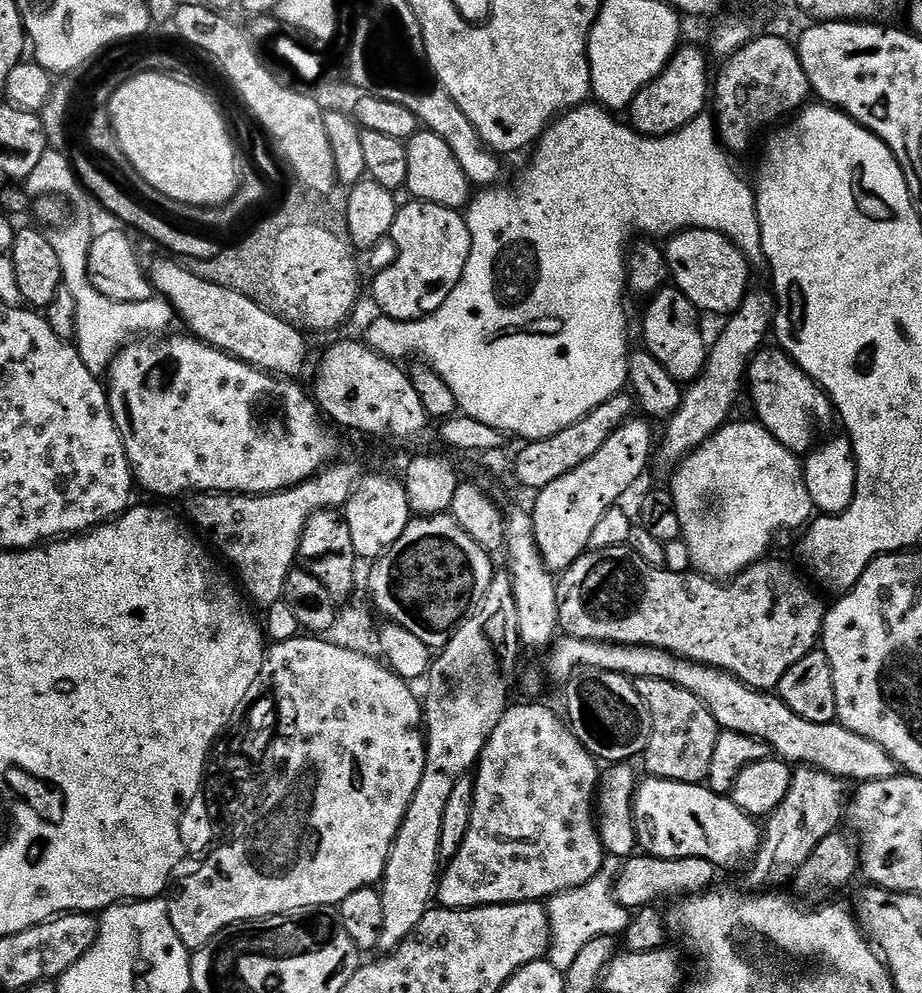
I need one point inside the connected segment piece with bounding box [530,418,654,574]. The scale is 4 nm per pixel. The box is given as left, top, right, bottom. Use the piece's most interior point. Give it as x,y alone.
566,512

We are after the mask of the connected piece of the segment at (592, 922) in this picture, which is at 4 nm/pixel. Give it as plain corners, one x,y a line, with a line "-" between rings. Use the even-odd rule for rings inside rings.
601,870
590,882
572,888
569,892
559,892
547,901
548,917
552,923
550,959
560,972
567,973
568,968
587,953
584,951
588,944
594,943
599,936
627,932
630,912
616,900
613,885
613,877
608,877
607,871

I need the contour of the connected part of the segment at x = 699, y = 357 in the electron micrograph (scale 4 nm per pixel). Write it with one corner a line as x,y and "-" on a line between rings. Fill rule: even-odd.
665,286
647,301
648,309
644,312
643,347
682,386
687,386
698,379
704,372
704,363
708,360
709,341
704,341
704,332
700,329
702,313
700,309
682,294
675,286

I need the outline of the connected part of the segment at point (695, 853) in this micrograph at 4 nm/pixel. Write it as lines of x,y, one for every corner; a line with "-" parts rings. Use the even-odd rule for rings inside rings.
648,776
639,781
636,789
636,796
632,799
632,818
636,821
636,843
649,856
656,856
659,859
682,859
682,858
702,858
715,865
717,869
732,868
735,864
740,864
743,860
748,860
757,855
762,848
762,828
755,819
747,816
729,797
714,794
704,784
687,784
686,782
674,782
673,780
663,780
657,776

